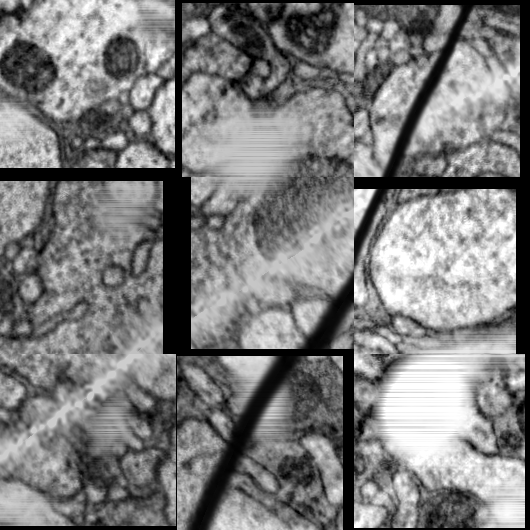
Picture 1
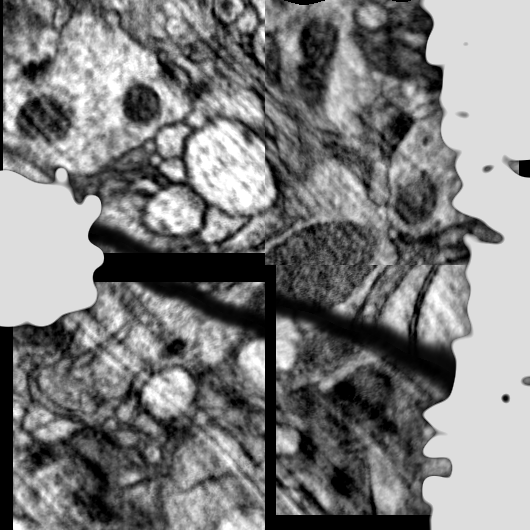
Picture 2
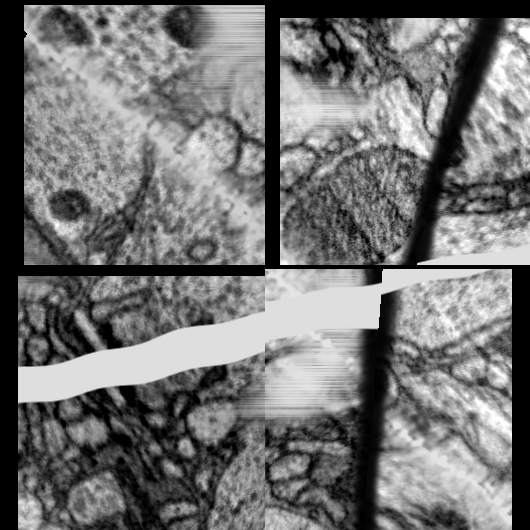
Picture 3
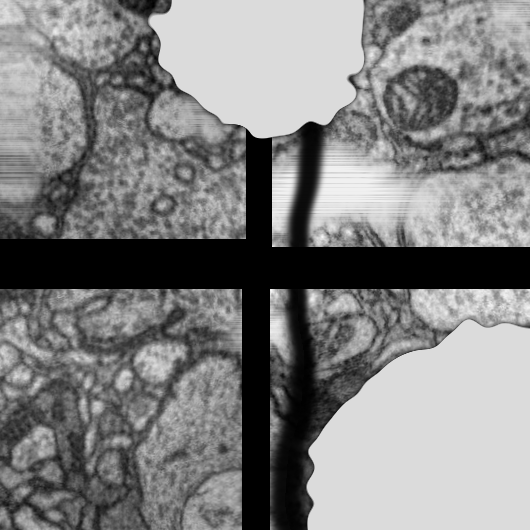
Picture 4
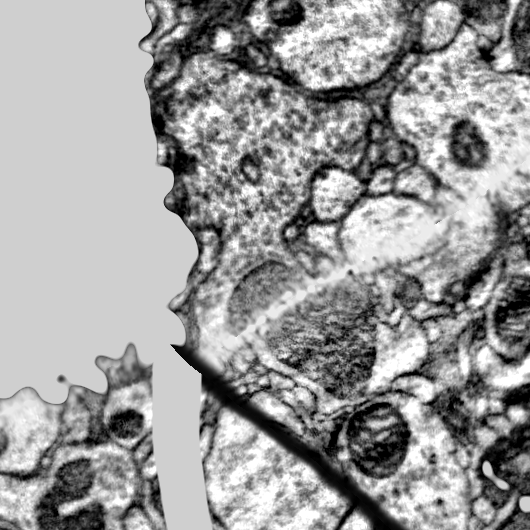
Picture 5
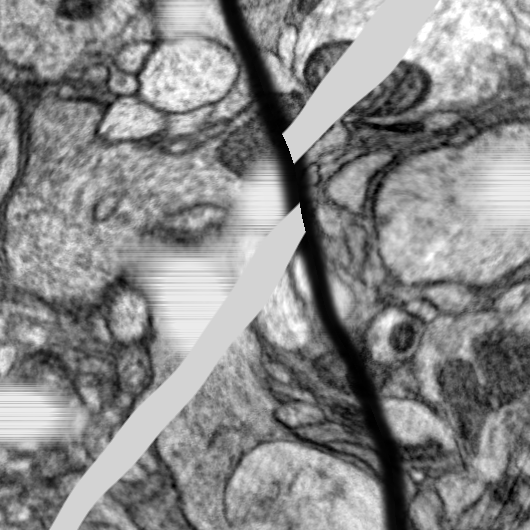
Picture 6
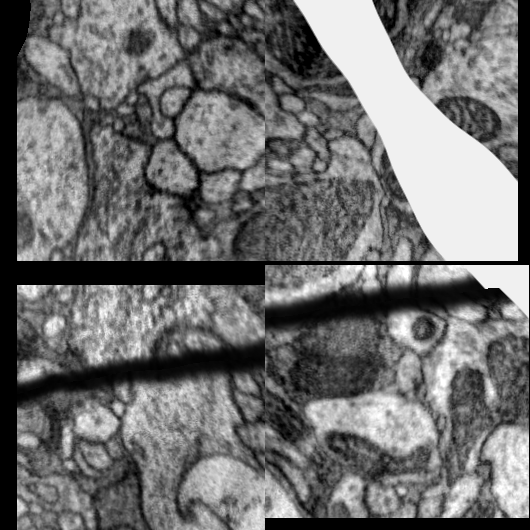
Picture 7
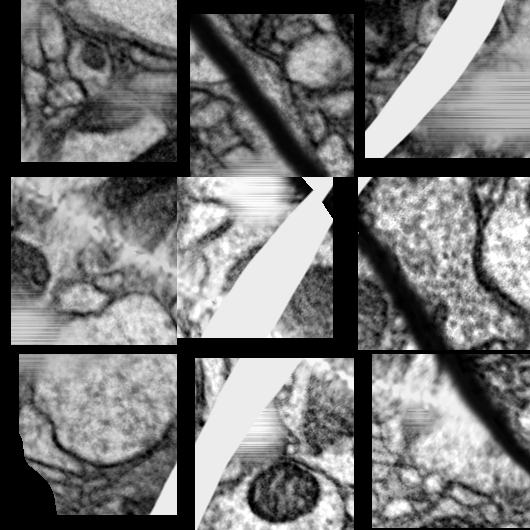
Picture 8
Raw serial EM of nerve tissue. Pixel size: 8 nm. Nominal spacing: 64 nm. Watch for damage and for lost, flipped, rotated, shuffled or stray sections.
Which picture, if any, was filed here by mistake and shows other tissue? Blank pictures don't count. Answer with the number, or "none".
none

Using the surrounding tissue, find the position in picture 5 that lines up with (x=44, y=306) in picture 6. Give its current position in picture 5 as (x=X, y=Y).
(x=169, y=79)

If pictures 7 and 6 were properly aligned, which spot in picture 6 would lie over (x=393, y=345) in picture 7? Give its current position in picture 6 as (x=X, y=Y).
(x=379, y=358)

